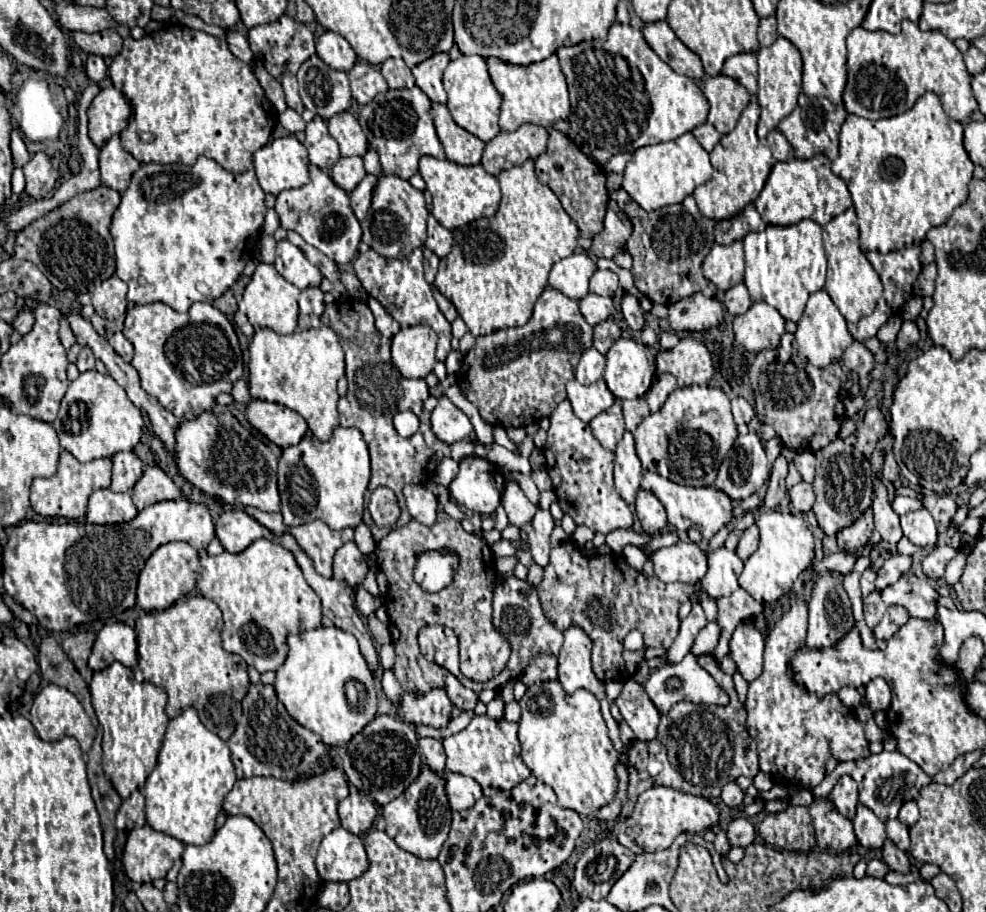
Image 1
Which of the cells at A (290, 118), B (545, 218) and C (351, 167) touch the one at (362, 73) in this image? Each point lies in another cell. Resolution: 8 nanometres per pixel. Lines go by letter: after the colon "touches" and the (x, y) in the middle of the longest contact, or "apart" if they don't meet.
A: apart
B: apart
C: apart

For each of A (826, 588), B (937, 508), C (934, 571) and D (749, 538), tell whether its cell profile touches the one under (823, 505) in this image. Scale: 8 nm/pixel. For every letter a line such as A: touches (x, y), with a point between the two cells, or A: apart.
A: apart
B: apart
C: apart
D: apart

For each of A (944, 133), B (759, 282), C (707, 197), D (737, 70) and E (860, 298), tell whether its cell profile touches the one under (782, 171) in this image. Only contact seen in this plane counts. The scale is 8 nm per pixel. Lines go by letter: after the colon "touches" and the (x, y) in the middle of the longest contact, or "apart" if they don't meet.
A: touches (843, 181)
B: touches (797, 222)
C: touches (767, 178)
D: apart
E: touches (837, 215)

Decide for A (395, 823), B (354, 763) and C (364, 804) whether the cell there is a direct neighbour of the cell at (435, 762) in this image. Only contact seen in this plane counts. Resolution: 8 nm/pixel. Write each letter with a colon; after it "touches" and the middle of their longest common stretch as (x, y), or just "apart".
A: touches (429, 768)
B: touches (420, 749)
C: apart

